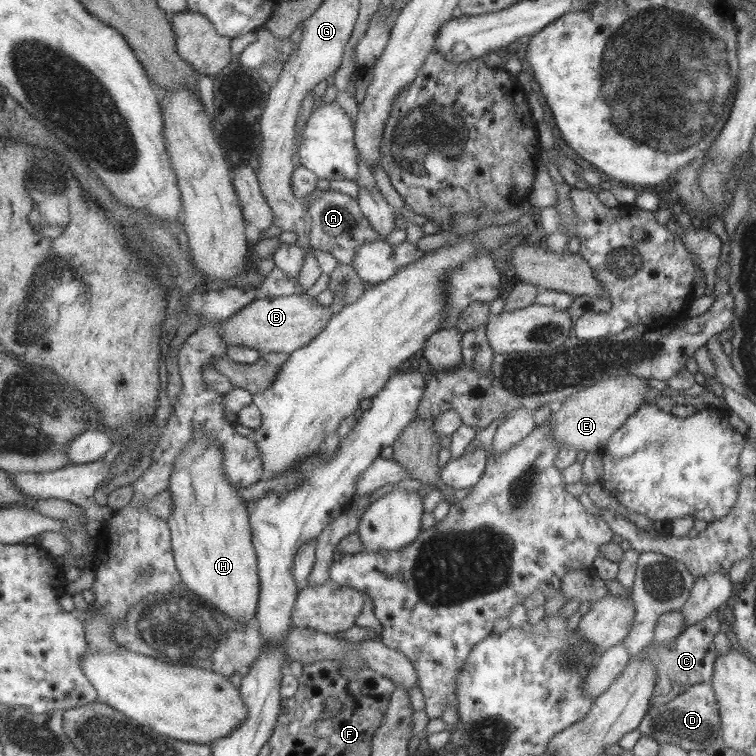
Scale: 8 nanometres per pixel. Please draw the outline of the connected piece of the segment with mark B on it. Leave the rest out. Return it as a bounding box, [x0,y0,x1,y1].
[214,294,332,356]

